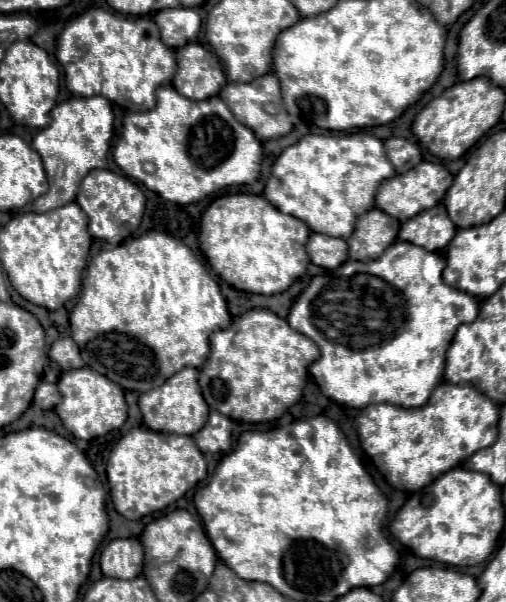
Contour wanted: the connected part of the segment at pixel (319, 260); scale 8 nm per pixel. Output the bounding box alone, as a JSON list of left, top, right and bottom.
[305,232,349,270]

